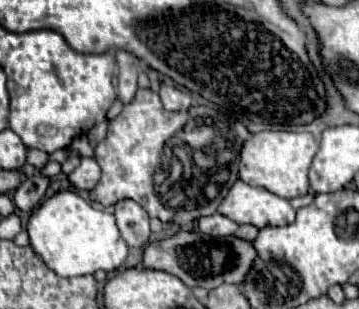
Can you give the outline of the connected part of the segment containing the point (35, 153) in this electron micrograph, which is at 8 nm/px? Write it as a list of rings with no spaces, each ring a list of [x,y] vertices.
[[[29,149],[29,153],[27,153],[27,163],[31,163],[31,165],[35,165],[37,169],[41,169],[45,163],[47,163],[47,153],[45,151],[39,151],[39,149]]]

